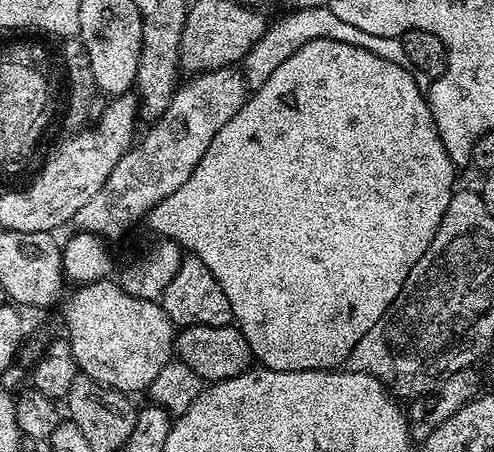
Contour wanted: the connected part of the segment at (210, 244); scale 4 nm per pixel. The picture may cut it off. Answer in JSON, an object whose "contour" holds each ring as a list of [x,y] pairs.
{"contour":[[[308,41],[308,45],[300,45],[292,57],[282,62],[280,69],[276,69],[276,73],[272,73],[272,77],[247,98],[236,117],[212,137],[212,145],[208,145],[208,153],[200,157],[200,165],[192,169],[192,177],[150,211],[148,224],[158,237],[178,243],[208,265],[208,273],[216,277],[220,289],[224,289],[224,297],[228,297],[234,323],[248,341],[251,356],[261,366],[273,371],[332,371],[341,368],[349,360],[360,337],[364,337],[364,333],[368,333],[368,329],[372,329],[372,325],[376,325],[376,321],[380,321],[380,317],[384,317],[386,310],[398,300],[404,281],[408,281],[408,273],[412,273],[416,261],[424,257],[434,242],[440,221],[456,190],[456,168],[444,149],[444,141],[440,141],[427,96],[424,91],[422,95],[417,81],[410,67],[384,61],[384,57],[368,53],[368,49],[344,41]]]}

